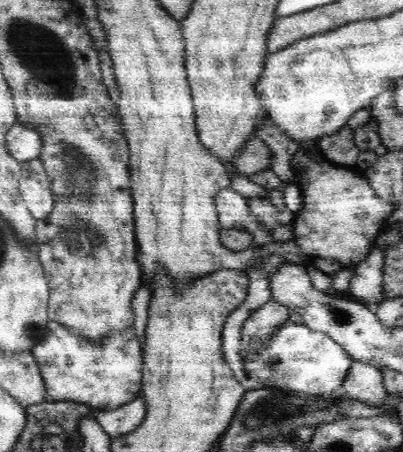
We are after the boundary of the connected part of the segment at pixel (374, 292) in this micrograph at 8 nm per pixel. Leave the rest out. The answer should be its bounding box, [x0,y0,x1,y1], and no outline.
[349,246,385,305]

